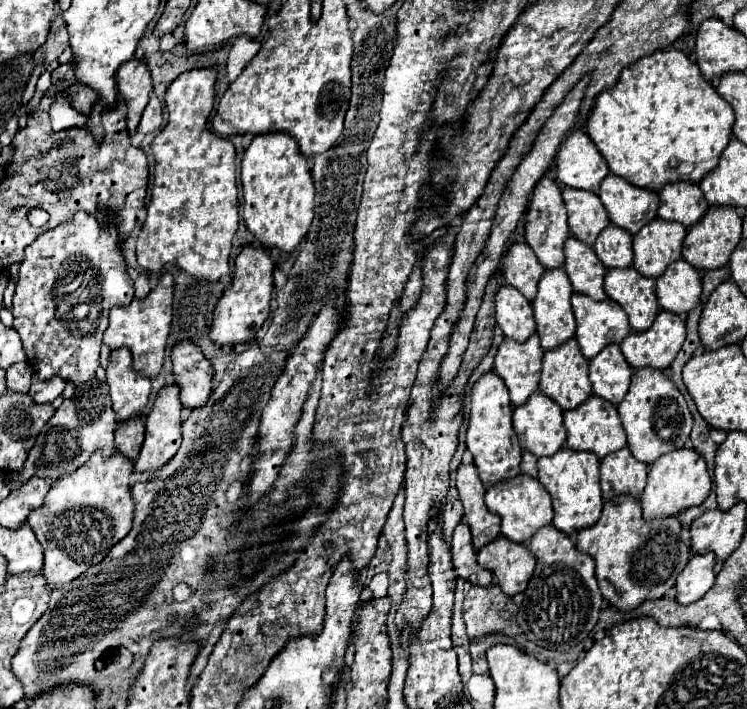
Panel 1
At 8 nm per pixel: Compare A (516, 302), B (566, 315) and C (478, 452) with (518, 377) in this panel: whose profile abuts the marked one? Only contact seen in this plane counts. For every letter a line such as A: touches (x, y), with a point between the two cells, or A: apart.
A: touches (518, 340)
B: touches (539, 341)
C: touches (506, 387)

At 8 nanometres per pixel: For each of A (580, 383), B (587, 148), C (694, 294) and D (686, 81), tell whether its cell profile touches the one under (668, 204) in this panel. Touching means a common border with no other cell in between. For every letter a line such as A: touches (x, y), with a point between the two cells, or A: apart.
A: apart
B: apart
C: apart
D: touches (677, 181)

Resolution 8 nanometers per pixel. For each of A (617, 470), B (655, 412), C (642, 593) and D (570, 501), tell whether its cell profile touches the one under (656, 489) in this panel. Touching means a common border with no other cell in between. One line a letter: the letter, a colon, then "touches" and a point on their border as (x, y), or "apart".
A: touches (645, 483)
B: touches (667, 453)
C: touches (654, 518)
D: apart

